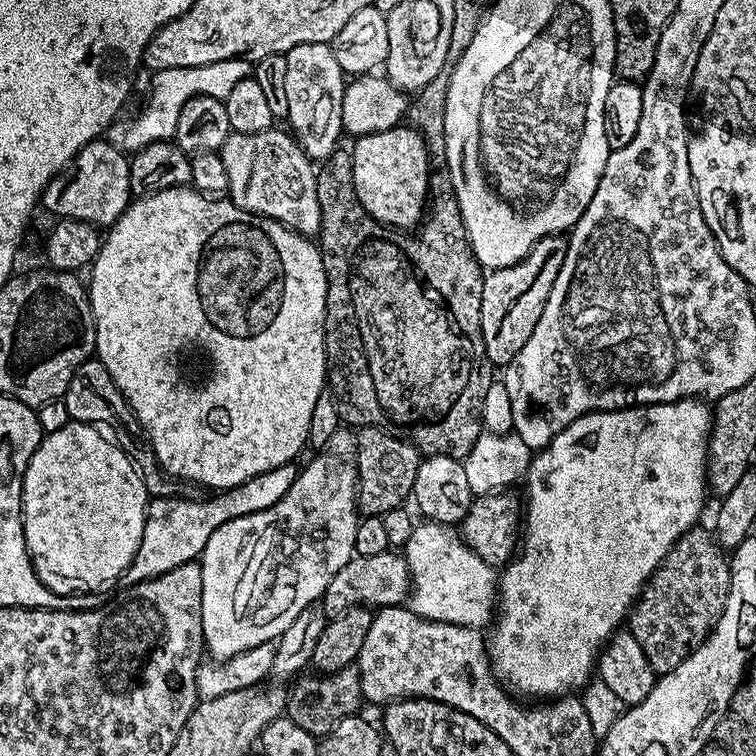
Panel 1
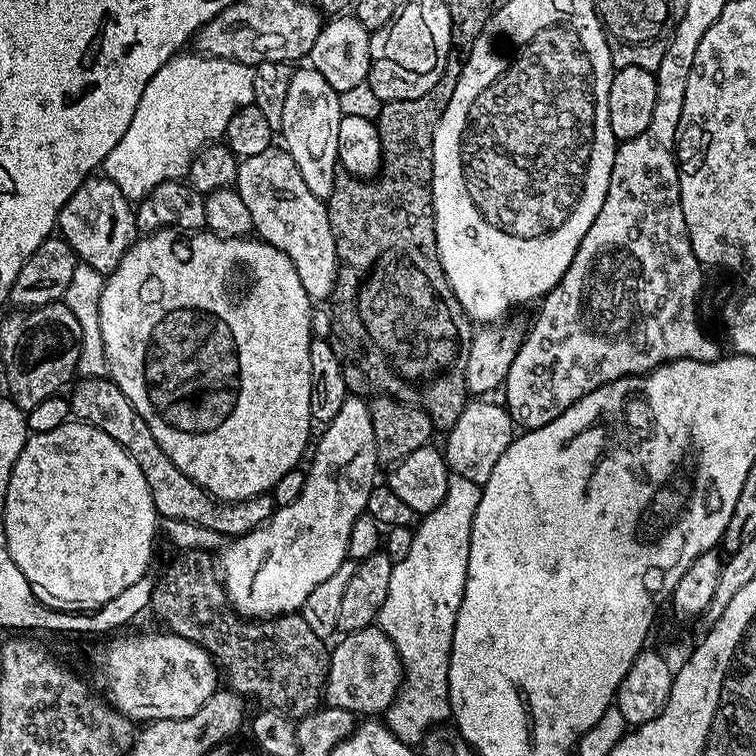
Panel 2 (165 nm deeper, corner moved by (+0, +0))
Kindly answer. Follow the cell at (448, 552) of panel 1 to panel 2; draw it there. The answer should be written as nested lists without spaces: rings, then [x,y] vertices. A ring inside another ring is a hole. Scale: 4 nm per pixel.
[[[449,473],[445,498],[434,510],[423,515],[420,526],[415,527],[414,541],[409,553],[402,558],[402,562],[393,564],[389,593],[376,619],[377,625],[394,642],[399,652],[402,669],[401,688],[384,714],[384,722],[404,744],[415,745],[428,728],[445,723],[451,717],[449,656],[458,608],[462,604],[462,598],[467,595],[465,582],[469,568],[470,534],[473,528],[473,516],[478,508],[478,502],[481,501],[481,490],[481,485],[463,476]]]

